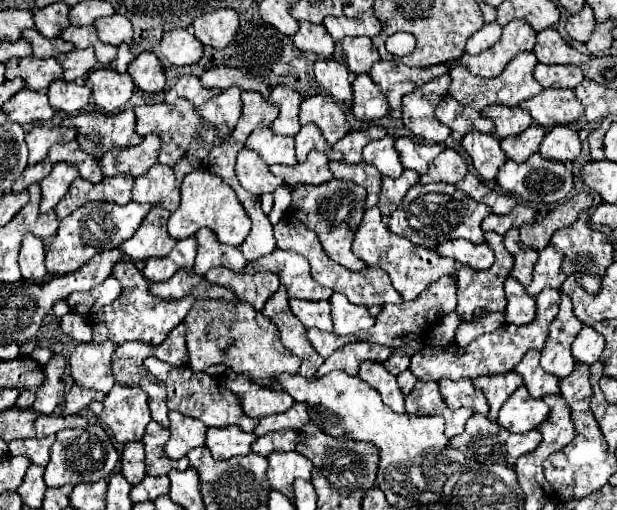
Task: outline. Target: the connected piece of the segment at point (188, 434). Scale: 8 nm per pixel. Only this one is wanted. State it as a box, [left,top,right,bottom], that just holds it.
[164,412,206,458]

